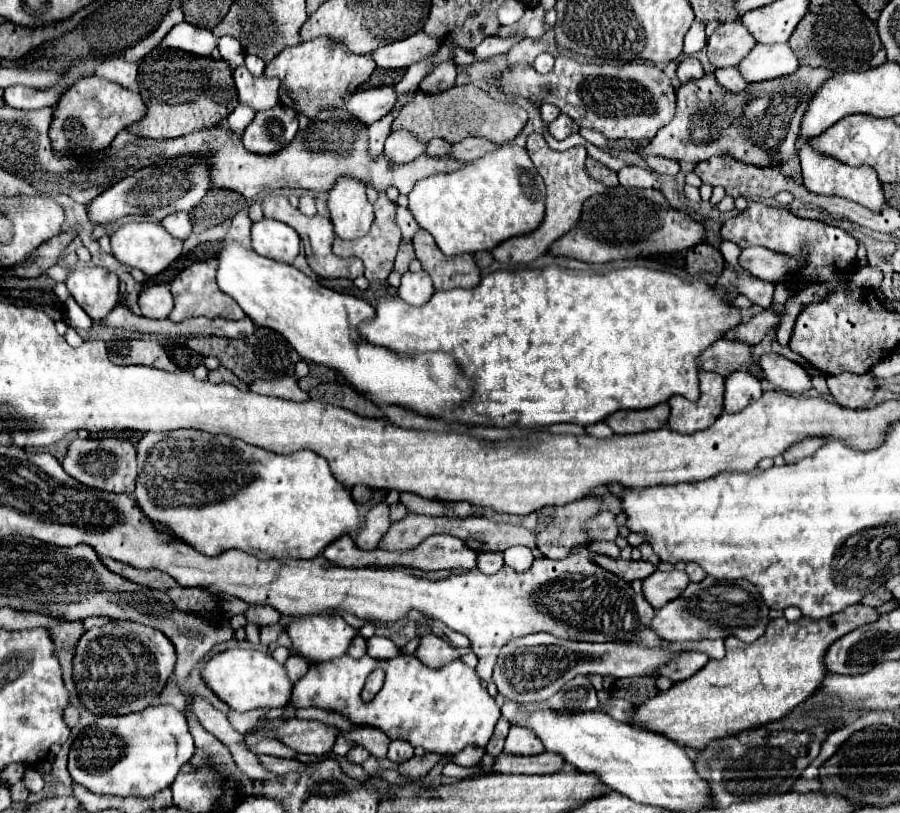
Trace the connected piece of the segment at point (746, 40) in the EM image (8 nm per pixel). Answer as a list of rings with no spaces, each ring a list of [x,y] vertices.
[[[738,20],[720,24],[708,38],[706,50],[714,68],[726,68],[738,66],[754,46],[756,40],[748,32],[748,28]]]

